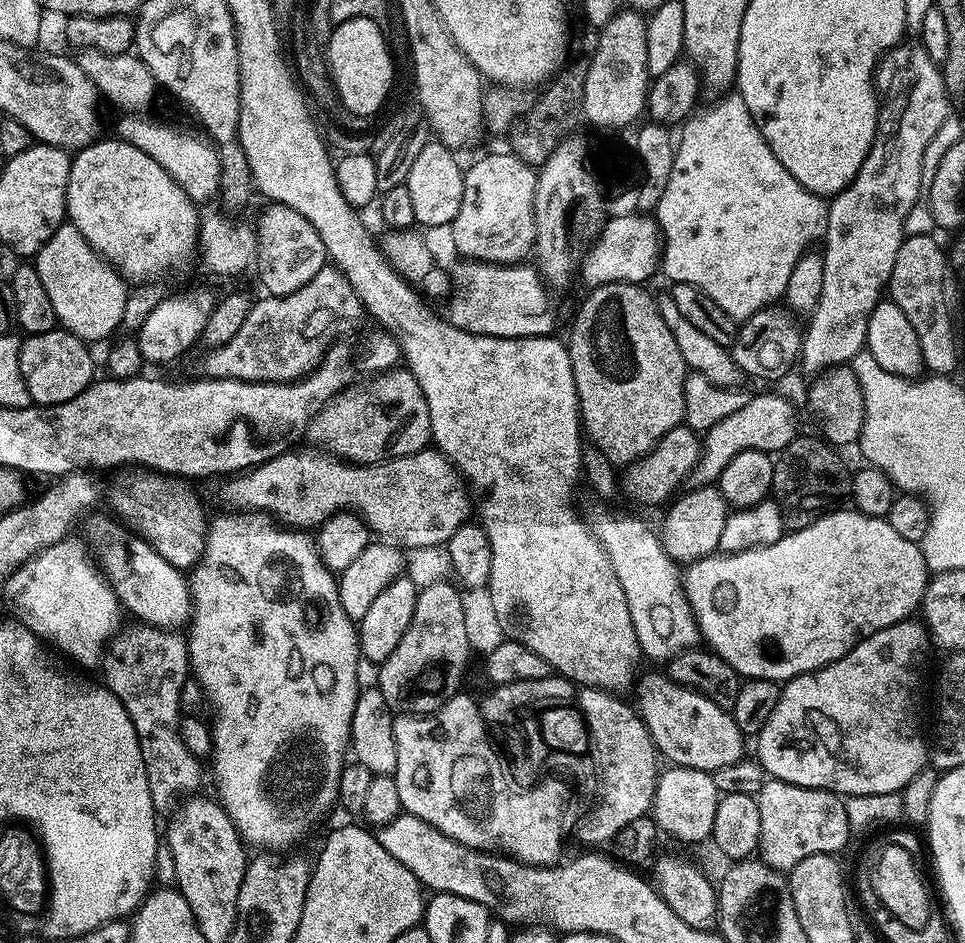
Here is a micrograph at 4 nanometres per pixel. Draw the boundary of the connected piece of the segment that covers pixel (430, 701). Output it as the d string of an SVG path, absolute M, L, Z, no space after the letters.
M447 579L417 591L414 618L410 618L410 626L406 634L402 634L402 642L398 642L394 654L390 654L390 658L386 658L386 662L378 668L378 687L382 690L382 698L386 698L386 706L390 706L393 713L417 718L426 716L437 712L446 701L461 691L460 679L468 668L468 654L470 655L465 619L462 616L461 593L461 589L456 589Z

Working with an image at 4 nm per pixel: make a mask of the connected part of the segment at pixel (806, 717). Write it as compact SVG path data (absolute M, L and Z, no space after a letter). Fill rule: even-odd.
M919 619L899 620L894 626L886 626L886 630L878 630L865 640L860 640L842 658L787 681L780 689L780 697L770 718L766 718L766 722L755 737L755 759L759 760L765 773L773 780L790 782L794 786L807 788L825 788L828 792L837 793L844 798L862 794L903 792L906 782L910 782L910 778L914 778L914 774L925 768L930 760L930 744L929 741L924 741L924 728L920 725L920 671L928 660L928 648L930 649L928 629Z

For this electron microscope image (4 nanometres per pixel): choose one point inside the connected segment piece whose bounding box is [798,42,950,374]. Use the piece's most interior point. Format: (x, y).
(865, 228)

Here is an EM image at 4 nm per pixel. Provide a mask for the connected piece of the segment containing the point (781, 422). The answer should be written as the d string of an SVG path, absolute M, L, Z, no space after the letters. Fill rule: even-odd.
M753 395L746 402L746 406L742 406L742 410L734 410L734 414L722 418L722 422L703 433L700 457L692 467L691 483L696 486L715 485L722 470L726 470L726 462L730 462L730 458L735 458L737 454L742 454L742 450L779 454L797 435L792 404L786 397Z

